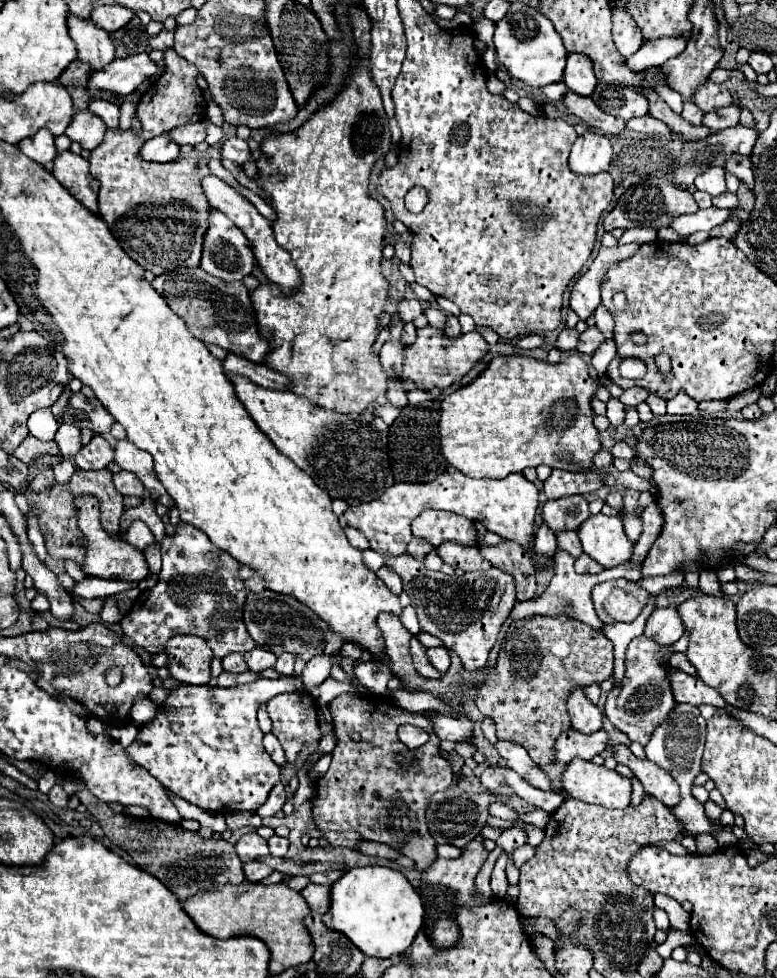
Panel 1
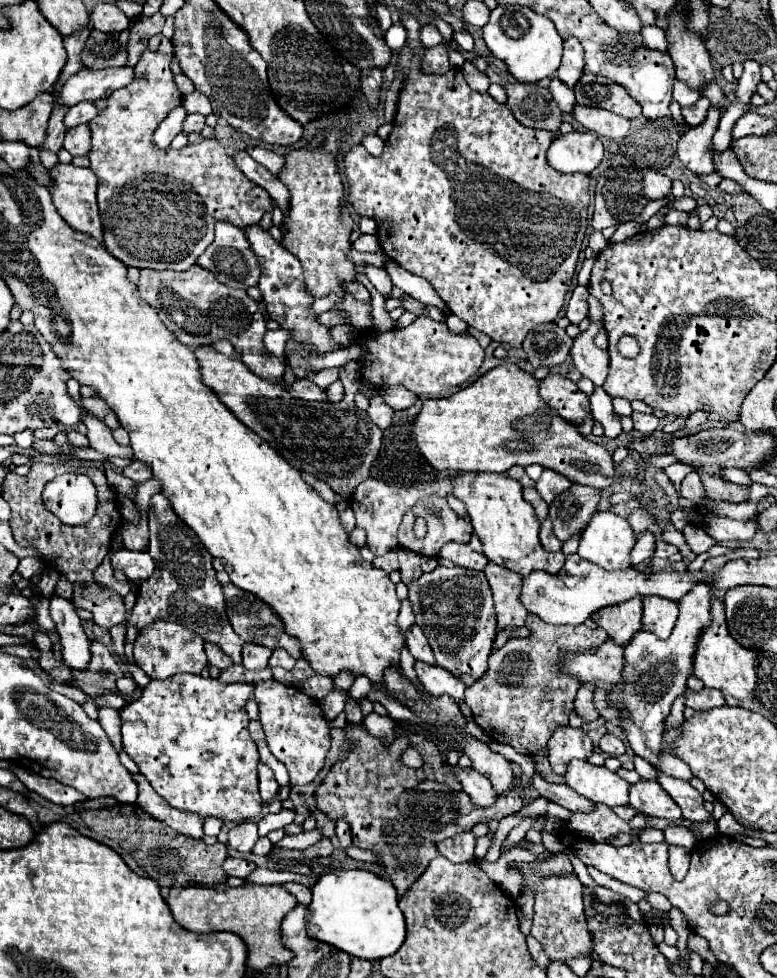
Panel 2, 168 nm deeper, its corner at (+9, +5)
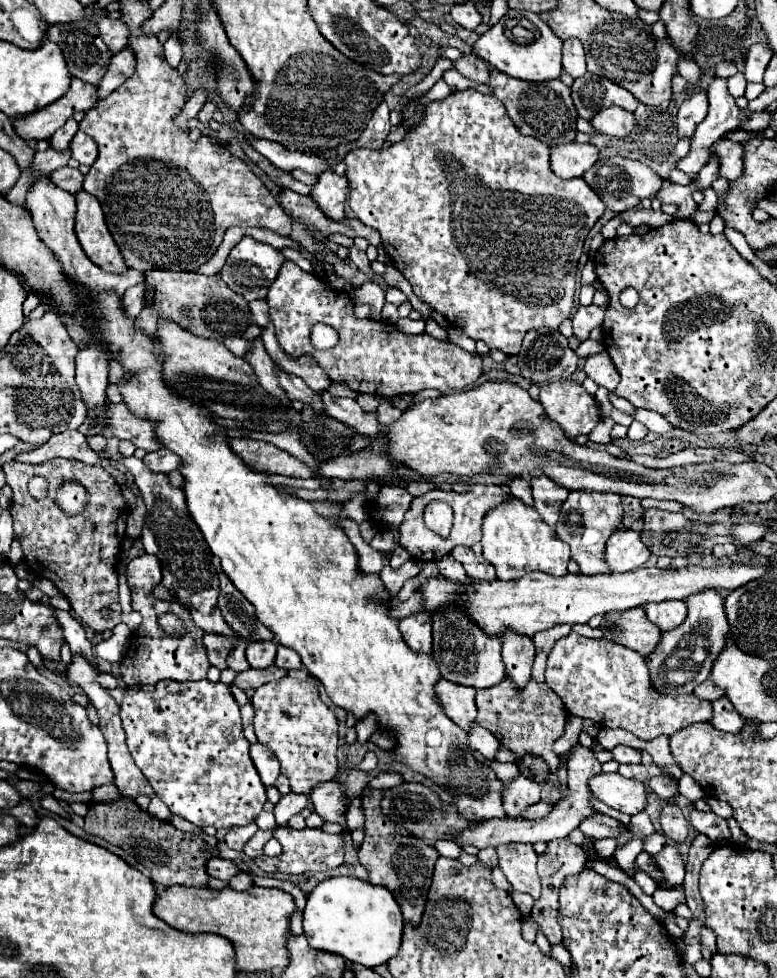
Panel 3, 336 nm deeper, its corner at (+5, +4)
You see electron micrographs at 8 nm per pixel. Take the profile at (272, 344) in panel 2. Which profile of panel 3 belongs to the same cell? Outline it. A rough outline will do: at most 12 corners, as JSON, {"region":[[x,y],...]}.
{"region":[[241,337],[225,339],[233,355],[243,357],[251,347],[251,341]]}

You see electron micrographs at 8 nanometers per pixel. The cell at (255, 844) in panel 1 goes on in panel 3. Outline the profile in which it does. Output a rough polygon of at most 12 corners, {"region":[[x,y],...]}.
{"region":[[255,823],[233,827],[225,835],[231,849],[241,851],[255,835]]}

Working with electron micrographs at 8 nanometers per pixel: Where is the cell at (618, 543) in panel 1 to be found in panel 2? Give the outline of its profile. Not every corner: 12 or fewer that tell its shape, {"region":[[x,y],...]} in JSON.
{"region":[[595,512],[577,554],[625,570],[635,538],[629,522]]}

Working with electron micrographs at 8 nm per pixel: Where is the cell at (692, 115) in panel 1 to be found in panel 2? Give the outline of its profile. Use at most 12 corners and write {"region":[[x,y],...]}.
{"region":[[675,82],[673,100],[681,108],[699,100],[699,92]]}

